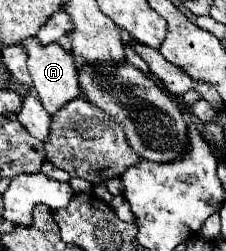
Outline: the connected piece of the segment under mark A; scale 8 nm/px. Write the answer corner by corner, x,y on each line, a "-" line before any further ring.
25,39
23,45
25,45
27,55
29,55
27,69
29,69
29,75
33,79
33,87
39,95
39,101
47,109
49,115
55,115
63,105
67,105
69,101
77,99
81,95
81,87
79,87
79,81
77,81
75,59
73,59
71,53
63,51
63,47
57,45
57,43
51,43
47,47
39,47
37,39

